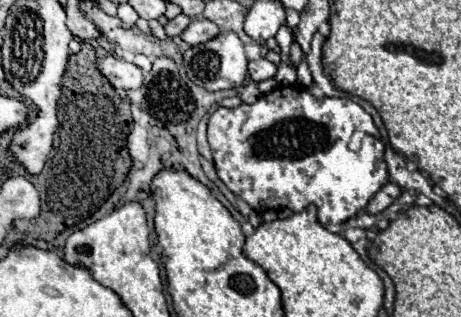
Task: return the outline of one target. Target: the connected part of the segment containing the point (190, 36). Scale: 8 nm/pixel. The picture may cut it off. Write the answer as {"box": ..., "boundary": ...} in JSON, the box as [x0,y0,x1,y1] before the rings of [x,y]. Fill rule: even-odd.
{"box":[182,18,220,46],"boundary":[[[194,18],[188,28],[182,32],[182,40],[190,46],[196,46],[196,44],[202,44],[204,40],[210,40],[212,36],[216,36],[216,32],[220,32],[220,28],[206,20],[206,18]]]}

